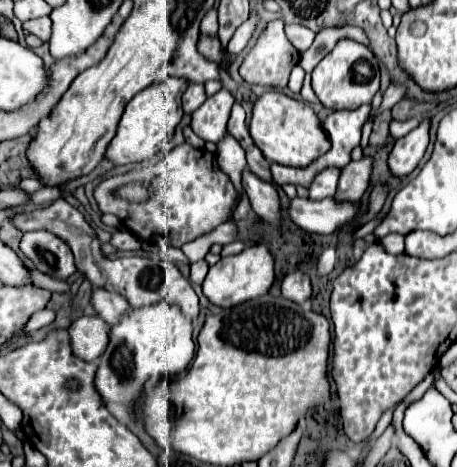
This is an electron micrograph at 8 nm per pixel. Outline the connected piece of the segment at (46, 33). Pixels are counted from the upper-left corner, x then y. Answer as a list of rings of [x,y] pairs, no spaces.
[[[48,17],[32,19],[32,21],[26,21],[26,23],[24,23],[24,31],[40,37],[42,41],[48,41],[48,39],[50,39],[50,25],[52,25],[52,21],[50,21]]]

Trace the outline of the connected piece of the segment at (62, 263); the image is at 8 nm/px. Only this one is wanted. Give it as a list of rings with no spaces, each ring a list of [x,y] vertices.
[[[48,231],[24,233],[20,249],[36,265],[38,271],[54,279],[66,281],[78,271],[74,265],[72,249],[62,239]]]

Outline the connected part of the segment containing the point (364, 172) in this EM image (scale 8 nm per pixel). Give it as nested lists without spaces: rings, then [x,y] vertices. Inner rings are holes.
[[[362,157],[360,161],[350,161],[350,165],[346,165],[346,169],[340,171],[335,199],[359,201],[370,187],[370,171],[372,171],[372,159],[368,157]]]

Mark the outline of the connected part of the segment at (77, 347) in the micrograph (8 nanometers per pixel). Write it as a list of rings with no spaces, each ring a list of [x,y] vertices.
[[[80,317],[68,327],[72,353],[82,361],[98,361],[108,343],[108,323],[100,317]]]

